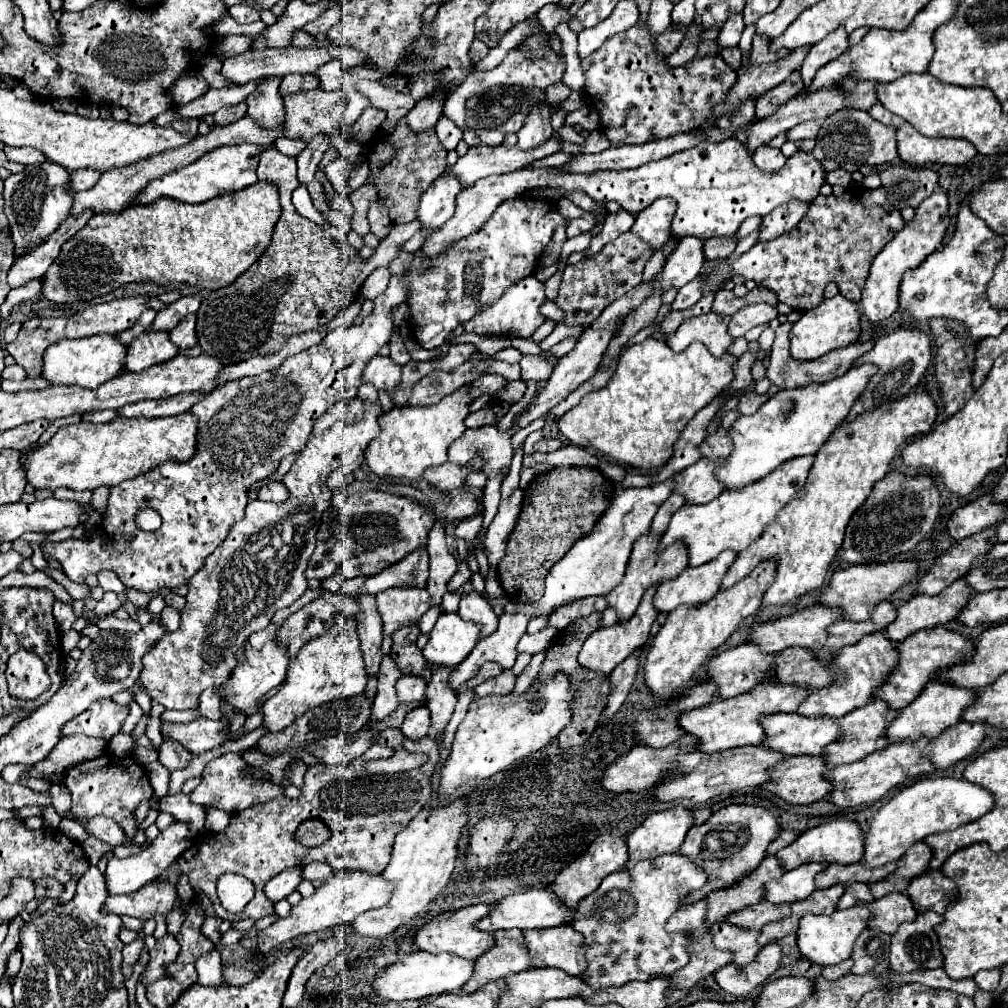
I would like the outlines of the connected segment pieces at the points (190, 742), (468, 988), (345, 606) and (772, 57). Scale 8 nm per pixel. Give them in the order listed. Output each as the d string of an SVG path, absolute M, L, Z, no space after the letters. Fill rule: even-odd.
M197 718L187 724L173 724L163 722L161 732L167 738L177 738L191 754L203 754L211 748L217 748L219 744L227 740L237 740L245 734L245 728L239 730L239 736L233 736L231 730L221 720L209 720L209 718Z
M497 930L493 932L493 938L495 938L495 946L475 960L473 976L461 988L465 994L475 992L477 988L481 988L491 980L505 978L507 974L515 974L531 968L529 954L521 946L521 938L523 938L521 930Z
M324 593L321 597L313 600L296 613L290 615L279 628L279 640L287 646L291 658L297 656L303 642L309 642L317 636L321 636L331 624L337 613L347 614L351 618L357 618L359 606L355 604L354 597L339 597L332 593Z
M755 34L753 36L753 48L751 48L751 62L753 64L767 64L767 62L775 62L779 58L785 58L789 54L789 50L781 48L777 52L769 50L771 38L765 38L763 34Z

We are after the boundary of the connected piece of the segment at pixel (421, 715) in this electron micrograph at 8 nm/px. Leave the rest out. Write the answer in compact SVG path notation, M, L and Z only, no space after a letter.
M419 706L417 710L413 710L403 726L401 726L401 732L407 736L407 738L423 738L429 734L429 726L431 726L431 714L429 714L429 708L427 706Z

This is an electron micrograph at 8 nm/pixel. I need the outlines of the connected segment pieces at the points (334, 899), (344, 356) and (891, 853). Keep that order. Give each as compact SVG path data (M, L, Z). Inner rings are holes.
M361 870L333 872L331 878L323 882L311 896L301 898L301 902L291 908L287 918L277 918L271 926L259 932L259 938L257 938L259 952L269 952L271 948L301 934L325 930L337 924L351 924L359 914L373 910L373 908L381 908L385 902L389 902L391 894L393 894L393 884L387 882L381 874L367 874Z
M399 274L391 276L389 288L373 302L375 310L369 318L363 320L361 326L335 328L329 330L321 344L311 346L295 356L283 360L283 364L275 370L263 372L259 376L247 376L239 380L231 380L225 386L207 394L201 402L193 406L193 414L199 416L199 432L197 432L197 454L187 462L165 462L133 480L125 480L119 486L111 488L109 496L109 514L105 514L103 522L85 538L85 540L63 540L63 542L45 542L43 554L53 556L61 562L63 572L71 582L85 582L87 574L99 574L101 570L111 570L117 578L127 586L141 592L157 592L161 588L175 590L189 582L189 578L203 566L205 558L213 554L221 538L229 534L229 526L241 520L247 506L247 492L251 484L273 474L283 456L299 452L305 448L305 442L313 430L315 420L335 402L349 402L357 396L357 388L361 384L361 374L365 364L379 354L381 346L389 342L393 332L391 310L405 302L409 290L409 276ZM139 508L153 508L161 514L163 524L155 532L141 532L135 526L135 514Z
M925 778L913 786L903 788L887 804L883 804L871 820L869 832L865 834L865 854L861 864L869 868L895 862L915 842L929 834L955 830L961 824L973 822L993 808L993 796L977 784L955 778Z

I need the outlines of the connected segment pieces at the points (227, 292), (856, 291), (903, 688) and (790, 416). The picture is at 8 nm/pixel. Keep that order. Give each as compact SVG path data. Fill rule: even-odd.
M273 146L263 148L257 176L259 180L267 180L279 188L283 212L273 230L271 244L233 284L219 288L217 292L207 292L197 310L199 346L221 364L235 364L251 356L275 354L285 346L291 334L329 324L343 308L357 300L365 278L377 266L387 266L403 250L403 244L421 228L421 222L417 220L395 224L373 256L365 262L347 242L341 228L319 226L297 214L291 204L291 194L301 186L301 182L297 180L293 156L279 154Z
M863 186L847 190L843 196L817 196L809 214L789 234L781 234L769 242L757 242L733 266L719 264L703 286L703 292L719 290L723 280L741 274L755 280L757 286L769 288L777 294L779 302L807 312L821 304L823 290L829 282L839 286L839 292L853 300L861 300L861 290L869 276L871 262L885 244L903 228L901 212L889 206L883 188L867 190Z
M937 626L937 628L913 632L909 638L895 644L895 650L899 652L897 668L893 670L893 674L889 674L889 680L885 684L881 684L877 690L873 690L873 698L883 700L891 710L901 710L919 696L919 692L923 690L923 686L931 680L931 676L935 672L945 670L951 664L959 664L959 662L967 660L973 654L973 642L963 638L957 632Z
M861 364L829 382L809 382L803 388L779 390L777 394L773 394L753 416L741 416L733 424L731 440L735 448L727 456L727 464L717 470L717 478L727 488L743 488L771 474L785 460L805 454L817 454L831 432L847 418L851 406L863 394L877 370L879 368L873 364Z

